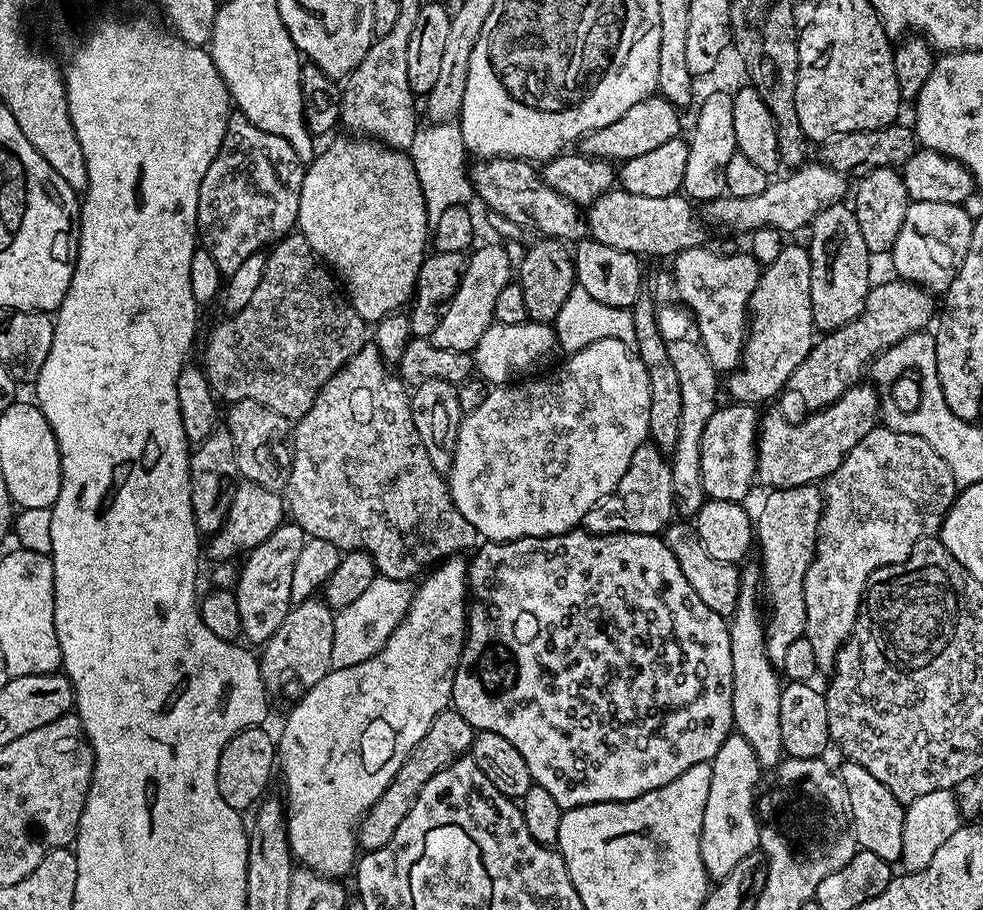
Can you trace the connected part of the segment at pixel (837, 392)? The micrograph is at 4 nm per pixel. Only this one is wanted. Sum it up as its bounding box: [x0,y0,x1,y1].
[787,279,938,410]

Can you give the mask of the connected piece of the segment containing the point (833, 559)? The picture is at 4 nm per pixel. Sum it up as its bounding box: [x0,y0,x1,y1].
[804,426,958,669]

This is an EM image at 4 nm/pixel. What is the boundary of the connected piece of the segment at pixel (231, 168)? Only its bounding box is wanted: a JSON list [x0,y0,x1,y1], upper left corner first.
[196,114,305,277]

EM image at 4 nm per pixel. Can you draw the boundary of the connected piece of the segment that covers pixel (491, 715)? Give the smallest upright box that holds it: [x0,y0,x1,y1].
[451,530,733,810]

